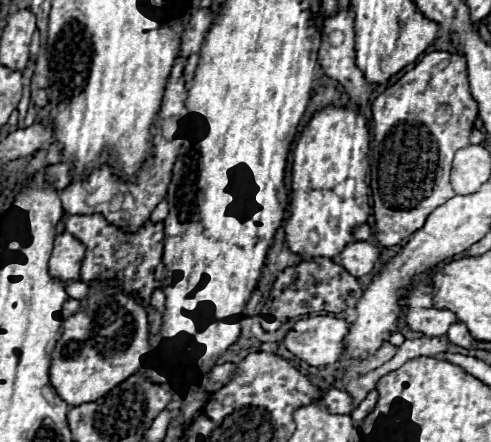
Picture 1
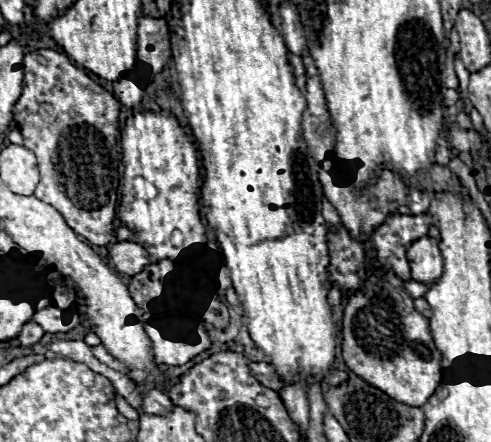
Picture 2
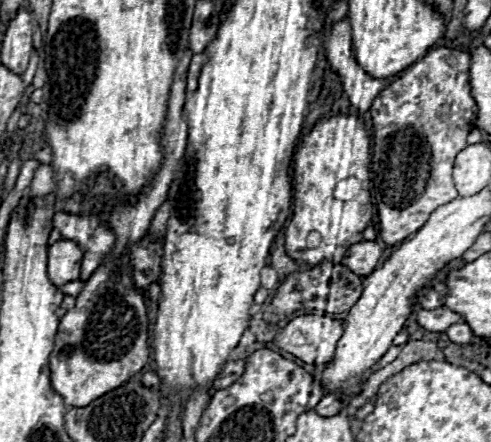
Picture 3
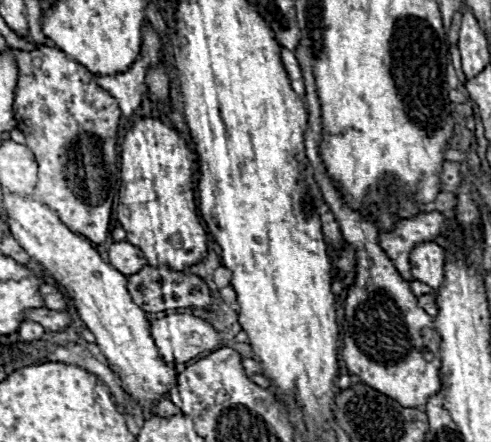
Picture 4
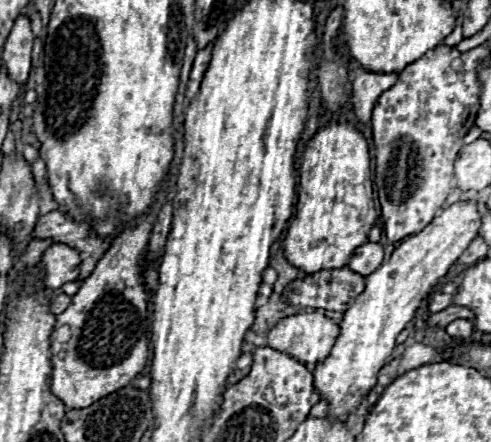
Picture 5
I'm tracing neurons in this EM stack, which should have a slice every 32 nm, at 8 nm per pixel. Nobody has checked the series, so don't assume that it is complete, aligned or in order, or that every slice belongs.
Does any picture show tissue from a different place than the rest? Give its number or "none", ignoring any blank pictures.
none

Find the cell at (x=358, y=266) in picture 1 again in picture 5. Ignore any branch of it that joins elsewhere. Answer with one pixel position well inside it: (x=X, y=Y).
(x=365, y=261)

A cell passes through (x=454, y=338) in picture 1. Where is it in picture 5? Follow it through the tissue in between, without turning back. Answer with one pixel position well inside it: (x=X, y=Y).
(x=463, y=328)

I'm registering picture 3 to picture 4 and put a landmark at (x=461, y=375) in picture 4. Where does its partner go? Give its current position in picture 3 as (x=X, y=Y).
(x=29, y=375)

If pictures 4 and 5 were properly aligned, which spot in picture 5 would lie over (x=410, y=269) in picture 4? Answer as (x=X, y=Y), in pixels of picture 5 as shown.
(x=80, y=269)

